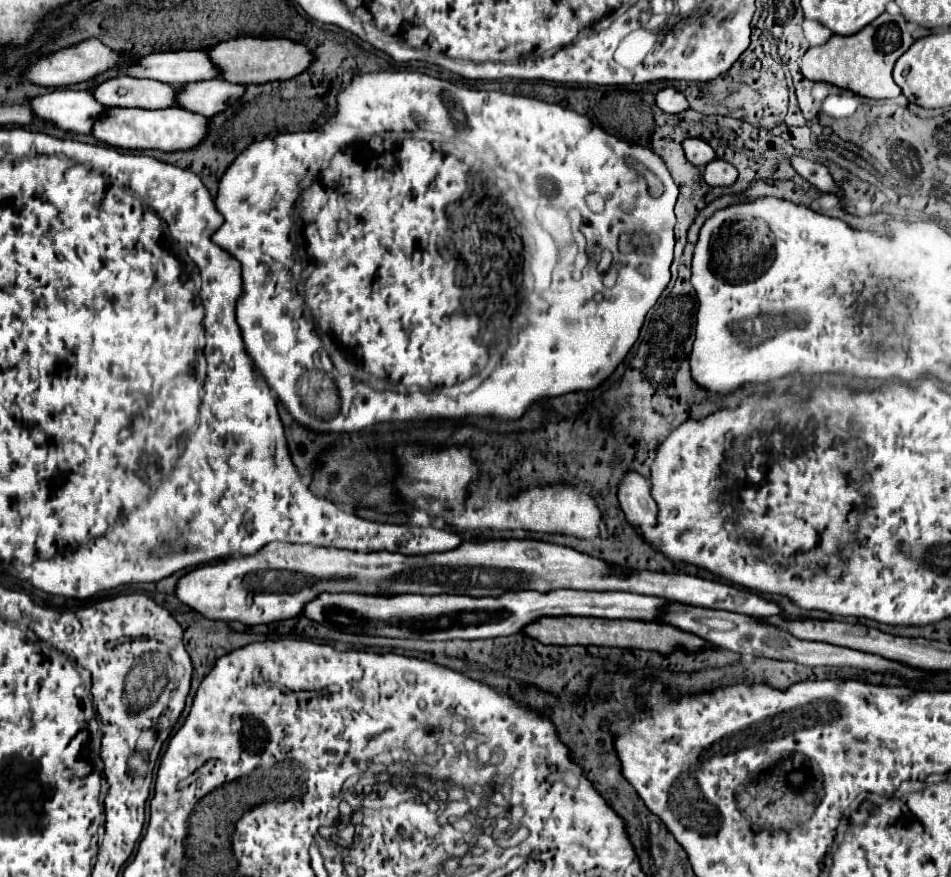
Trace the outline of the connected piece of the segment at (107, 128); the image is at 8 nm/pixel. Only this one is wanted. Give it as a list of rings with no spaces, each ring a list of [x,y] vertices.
[[[107,109],[99,121],[95,121],[93,135],[111,145],[111,147],[121,147],[121,149],[159,149],[159,151],[189,151],[195,149],[205,137],[209,129],[209,119],[191,113],[187,109]]]

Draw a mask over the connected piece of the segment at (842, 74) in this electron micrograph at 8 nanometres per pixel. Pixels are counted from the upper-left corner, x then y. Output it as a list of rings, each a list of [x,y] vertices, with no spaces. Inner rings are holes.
[[[883,13],[879,19],[875,19],[855,35],[833,35],[825,45],[811,47],[801,57],[801,73],[809,81],[823,81],[843,89],[851,89],[861,97],[891,99],[901,95],[901,89],[895,85],[891,77],[893,65],[909,49],[911,43],[913,37],[907,29],[905,17]]]

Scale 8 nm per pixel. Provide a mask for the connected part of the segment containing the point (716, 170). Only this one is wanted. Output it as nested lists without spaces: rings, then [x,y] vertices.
[[[721,159],[711,161],[711,165],[705,165],[703,169],[703,179],[711,185],[711,187],[731,187],[737,181],[737,169]]]

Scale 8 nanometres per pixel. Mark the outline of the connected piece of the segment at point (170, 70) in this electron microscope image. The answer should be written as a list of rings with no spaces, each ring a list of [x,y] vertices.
[[[209,49],[167,51],[167,53],[147,55],[143,57],[143,65],[139,65],[139,69],[125,69],[125,73],[131,77],[157,79],[173,85],[185,85],[221,77],[221,69],[209,59]]]

